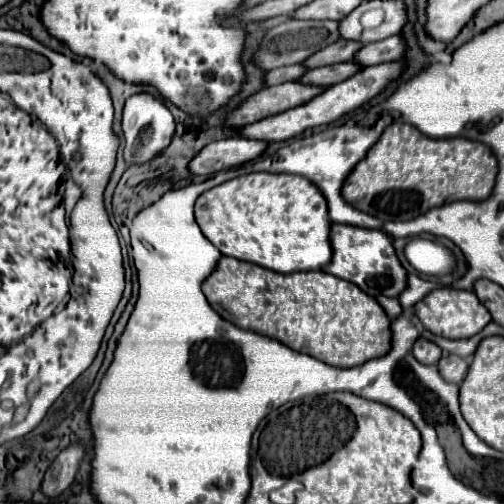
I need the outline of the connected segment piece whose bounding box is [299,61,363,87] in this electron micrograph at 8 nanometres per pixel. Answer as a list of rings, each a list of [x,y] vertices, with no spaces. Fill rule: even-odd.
[[[345,61],[345,63],[337,63],[337,65],[329,65],[329,67],[317,67],[317,69],[309,69],[299,81],[309,83],[309,85],[335,85],[341,83],[349,77],[353,77],[357,71],[361,71],[363,67],[357,65],[355,61]]]

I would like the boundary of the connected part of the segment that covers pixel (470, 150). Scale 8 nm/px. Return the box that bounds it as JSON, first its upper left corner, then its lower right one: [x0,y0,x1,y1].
[341,123,497,219]

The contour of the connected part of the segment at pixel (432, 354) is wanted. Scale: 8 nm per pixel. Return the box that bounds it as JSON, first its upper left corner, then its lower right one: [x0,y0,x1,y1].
[413,337,441,365]

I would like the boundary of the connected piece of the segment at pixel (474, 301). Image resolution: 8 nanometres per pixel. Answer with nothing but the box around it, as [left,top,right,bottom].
[415,289,489,339]

